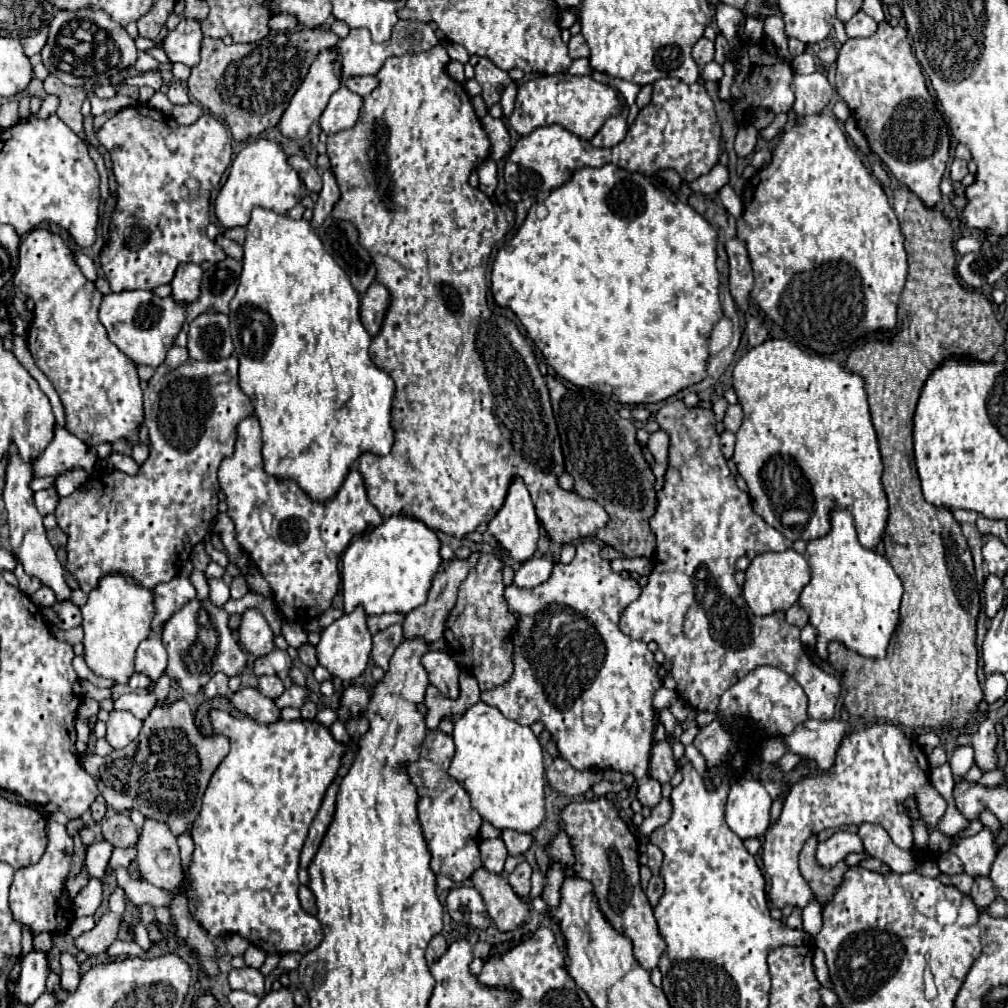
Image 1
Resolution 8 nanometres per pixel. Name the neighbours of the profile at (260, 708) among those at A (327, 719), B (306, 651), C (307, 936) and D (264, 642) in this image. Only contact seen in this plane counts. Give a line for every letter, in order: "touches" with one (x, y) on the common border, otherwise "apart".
A: apart
B: apart
C: touches (259, 723)
D: apart

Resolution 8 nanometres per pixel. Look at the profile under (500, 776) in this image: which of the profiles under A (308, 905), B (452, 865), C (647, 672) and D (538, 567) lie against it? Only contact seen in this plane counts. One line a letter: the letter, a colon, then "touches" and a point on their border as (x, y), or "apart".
A: apart
B: touches (458, 781)
C: touches (502, 712)
D: apart

